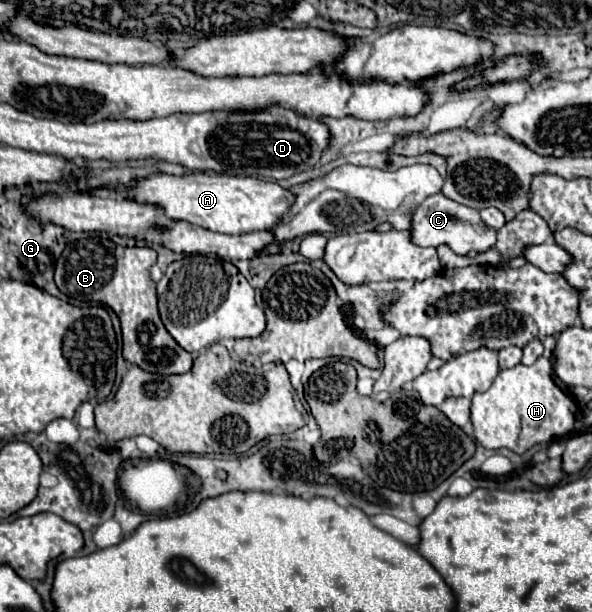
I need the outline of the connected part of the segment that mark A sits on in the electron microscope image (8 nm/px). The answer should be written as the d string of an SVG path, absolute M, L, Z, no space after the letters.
M158 173L154 177L142 179L136 183L134 189L124 189L124 195L136 199L136 201L148 201L150 205L162 205L166 215L174 221L182 219L192 225L200 225L210 231L218 233L228 233L228 235L242 235L242 233L252 233L252 231L270 231L274 229L280 219L288 213L288 209L294 203L294 193L290 189L280 187L278 183L270 183L258 177L234 177L234 175L224 175L224 173L188 173L184 177L176 175L166 175Z

